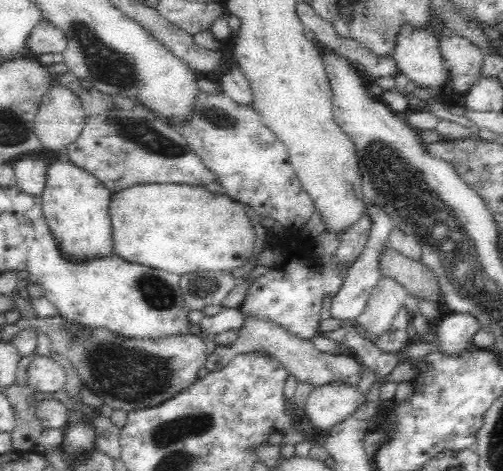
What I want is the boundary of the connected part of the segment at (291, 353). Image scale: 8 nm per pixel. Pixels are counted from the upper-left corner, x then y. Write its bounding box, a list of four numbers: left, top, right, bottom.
[204,319,369,409]

